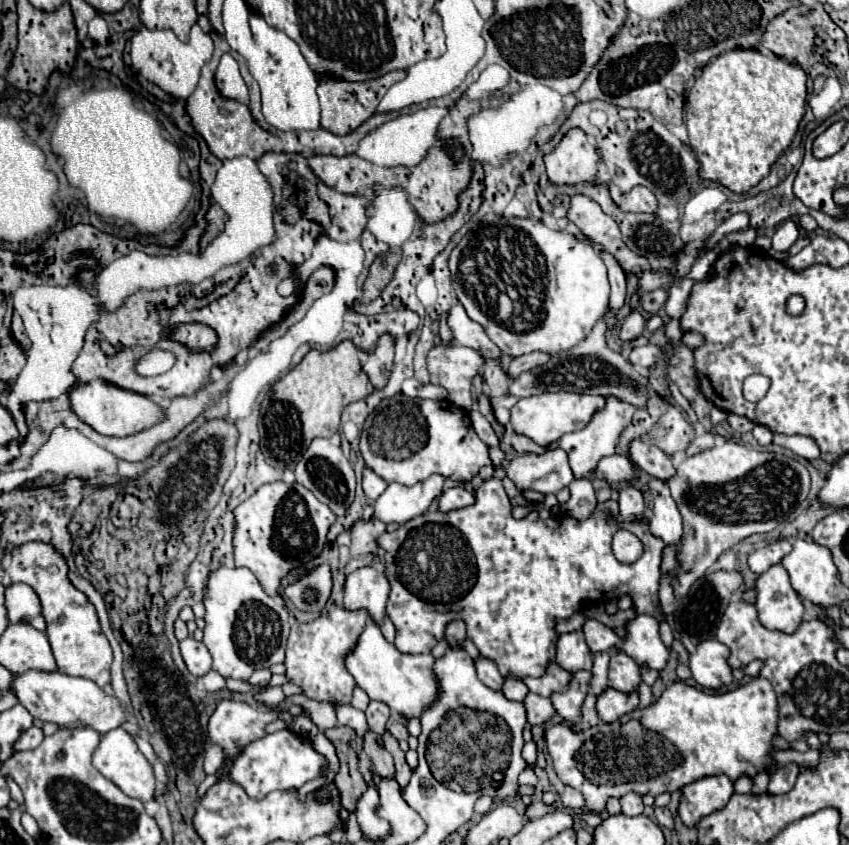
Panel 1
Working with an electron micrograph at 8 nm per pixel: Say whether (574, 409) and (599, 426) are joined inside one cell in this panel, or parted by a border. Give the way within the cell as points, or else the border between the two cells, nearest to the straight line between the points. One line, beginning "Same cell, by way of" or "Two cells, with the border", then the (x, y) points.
Two cells, with the border (545, 447), (560, 441), (561, 436), (569, 432), (576, 432), (585, 428), (595, 415), (595, 412), (603, 408), (606, 397)

